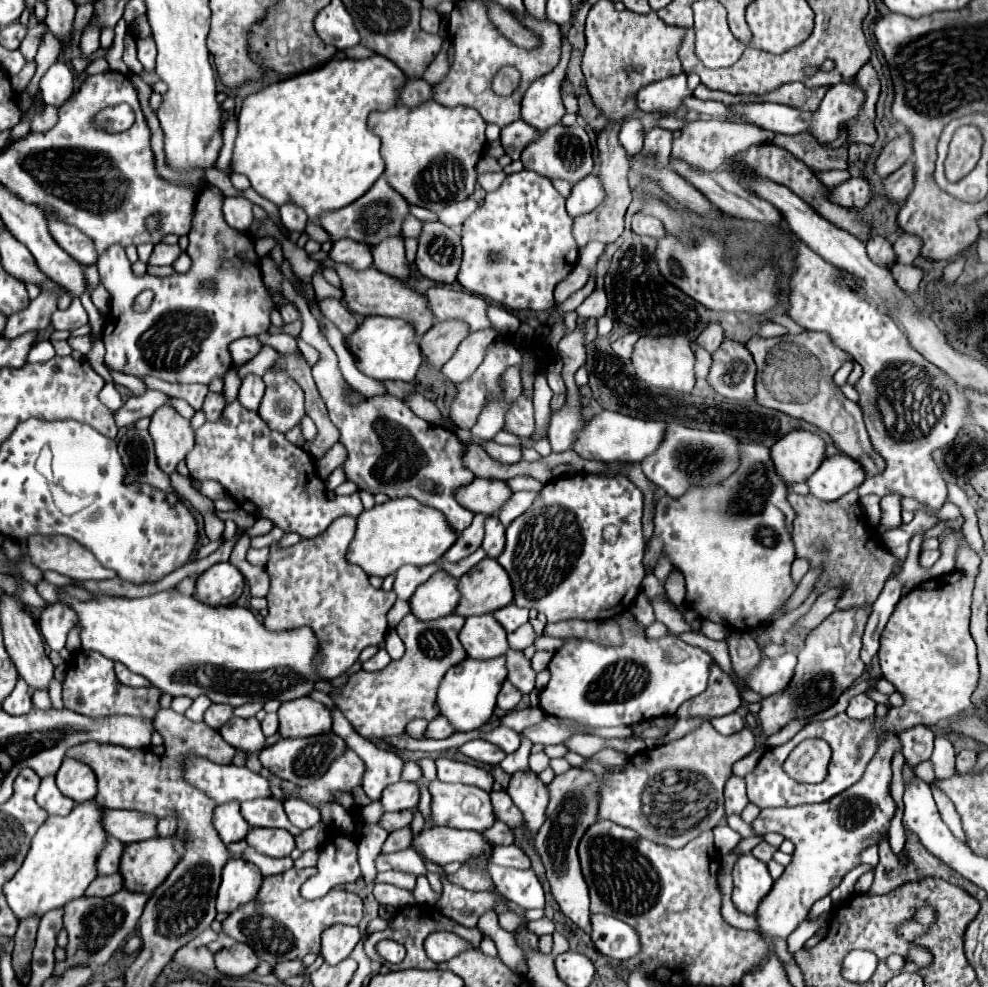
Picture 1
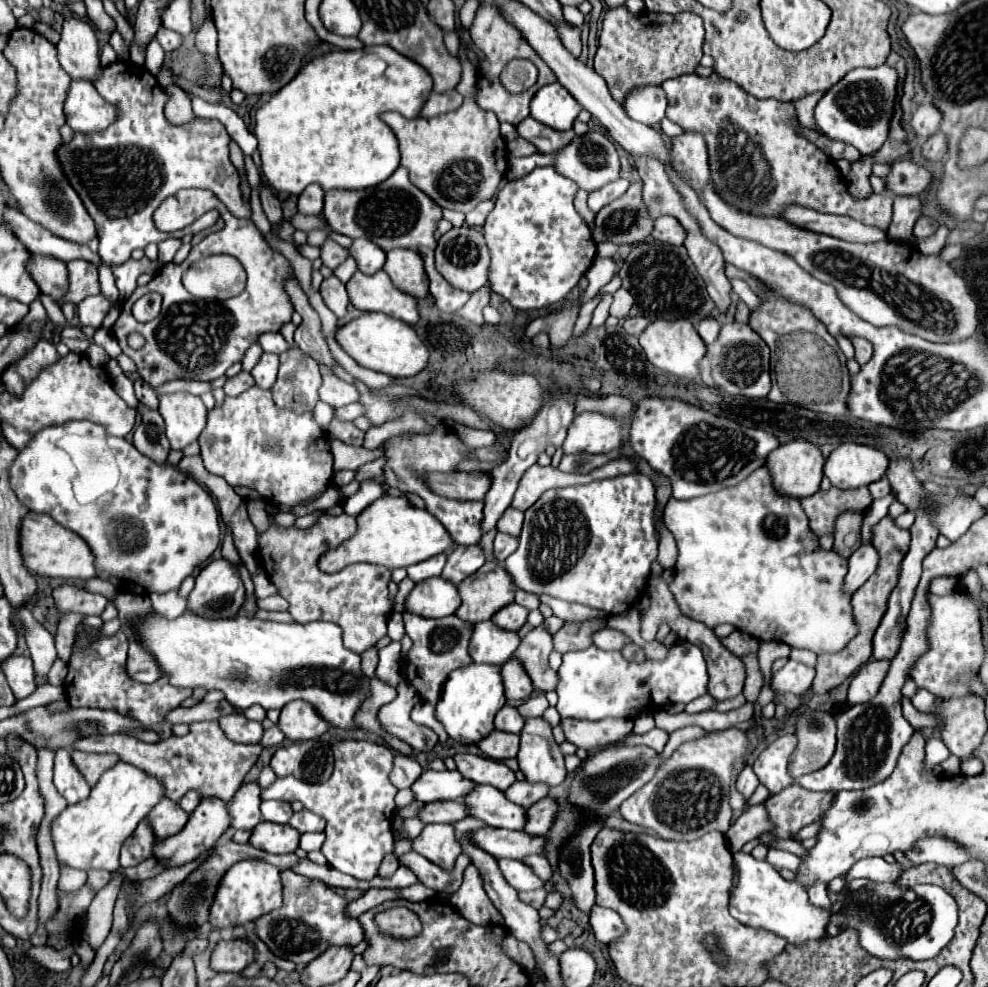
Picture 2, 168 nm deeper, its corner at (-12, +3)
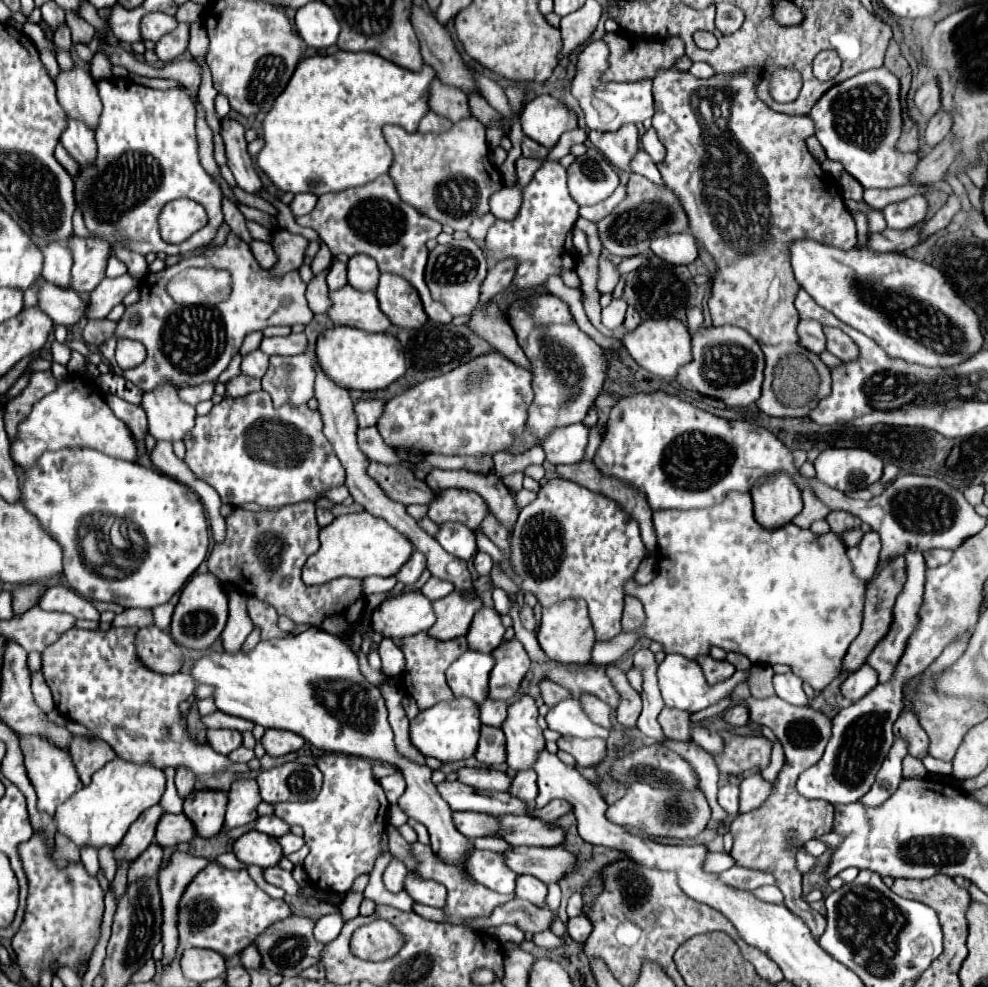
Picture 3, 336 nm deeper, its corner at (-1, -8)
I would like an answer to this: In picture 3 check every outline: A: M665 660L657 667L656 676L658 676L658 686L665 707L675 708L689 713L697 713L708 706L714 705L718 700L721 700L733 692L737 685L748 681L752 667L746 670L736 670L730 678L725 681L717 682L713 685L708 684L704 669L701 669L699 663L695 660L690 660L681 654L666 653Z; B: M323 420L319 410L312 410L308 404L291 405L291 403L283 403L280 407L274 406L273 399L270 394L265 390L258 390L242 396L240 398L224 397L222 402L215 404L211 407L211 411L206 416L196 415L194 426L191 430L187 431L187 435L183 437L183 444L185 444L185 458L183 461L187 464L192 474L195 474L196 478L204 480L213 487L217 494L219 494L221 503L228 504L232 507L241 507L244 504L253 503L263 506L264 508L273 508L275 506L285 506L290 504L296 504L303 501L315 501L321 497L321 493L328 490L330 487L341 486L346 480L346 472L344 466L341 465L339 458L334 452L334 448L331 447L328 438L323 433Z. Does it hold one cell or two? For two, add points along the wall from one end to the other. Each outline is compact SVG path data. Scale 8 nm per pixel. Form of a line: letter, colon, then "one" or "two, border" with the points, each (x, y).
A: one
B: one

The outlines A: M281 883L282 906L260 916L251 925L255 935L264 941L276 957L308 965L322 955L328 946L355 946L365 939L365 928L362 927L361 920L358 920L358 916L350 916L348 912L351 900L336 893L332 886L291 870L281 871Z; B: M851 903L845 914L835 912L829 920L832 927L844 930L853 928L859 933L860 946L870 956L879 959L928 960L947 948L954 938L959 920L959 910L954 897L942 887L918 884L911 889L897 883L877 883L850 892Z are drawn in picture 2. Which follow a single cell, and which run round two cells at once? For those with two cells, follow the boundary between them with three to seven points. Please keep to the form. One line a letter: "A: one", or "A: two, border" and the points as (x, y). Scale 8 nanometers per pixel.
A: one
B: one

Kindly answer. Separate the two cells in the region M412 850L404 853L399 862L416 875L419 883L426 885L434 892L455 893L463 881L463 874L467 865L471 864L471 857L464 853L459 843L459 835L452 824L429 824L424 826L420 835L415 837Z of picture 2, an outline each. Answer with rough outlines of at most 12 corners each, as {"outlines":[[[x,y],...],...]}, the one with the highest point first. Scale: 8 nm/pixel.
{"outlines":[[[429,824],[412,850],[454,870],[463,850],[452,824]],[[413,850],[399,862],[436,893],[460,888],[471,857],[462,852],[454,870],[442,870]]]}

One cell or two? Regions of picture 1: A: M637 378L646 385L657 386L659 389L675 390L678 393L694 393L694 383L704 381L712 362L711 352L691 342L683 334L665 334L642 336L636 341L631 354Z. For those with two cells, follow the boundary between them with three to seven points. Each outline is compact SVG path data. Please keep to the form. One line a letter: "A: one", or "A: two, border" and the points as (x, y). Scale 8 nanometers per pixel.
A: two, border (691, 342), (694, 374), (698, 380)

